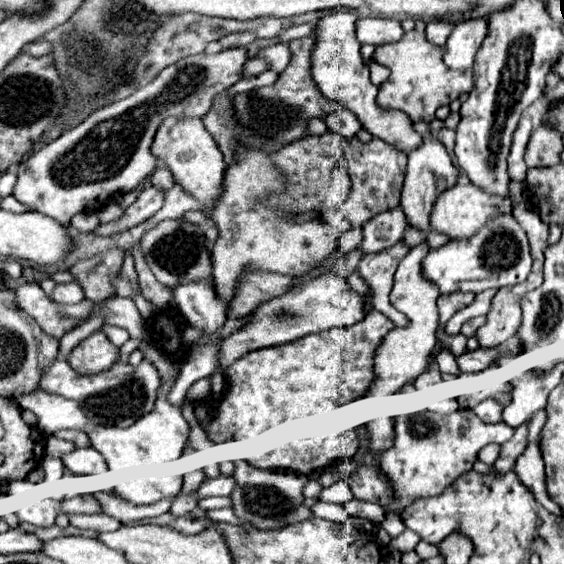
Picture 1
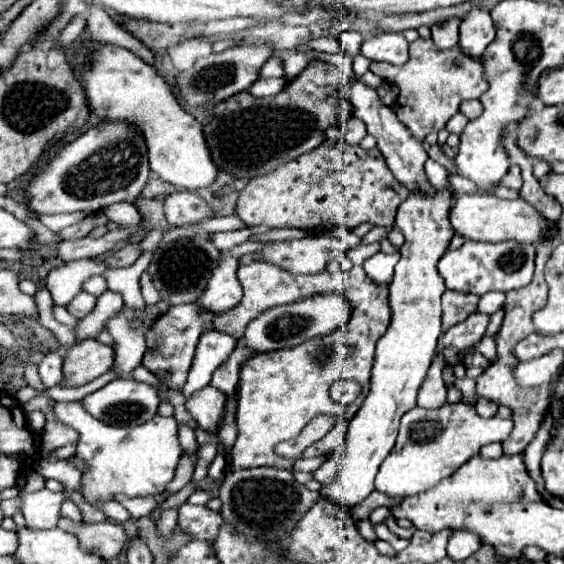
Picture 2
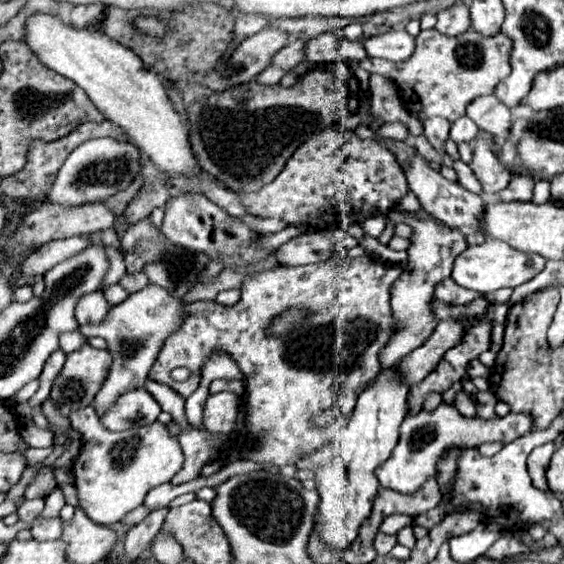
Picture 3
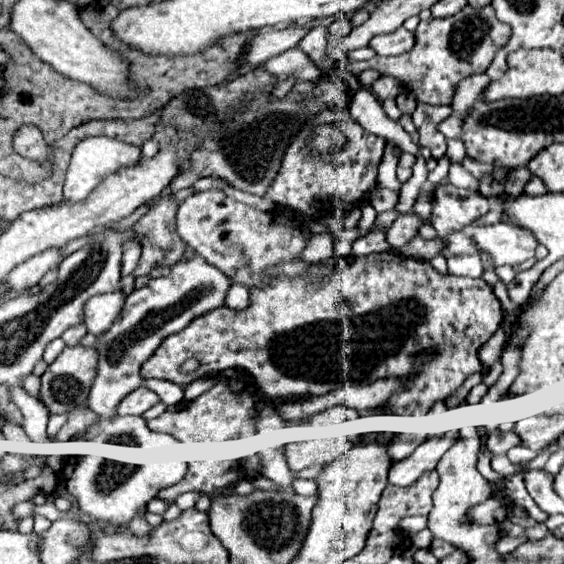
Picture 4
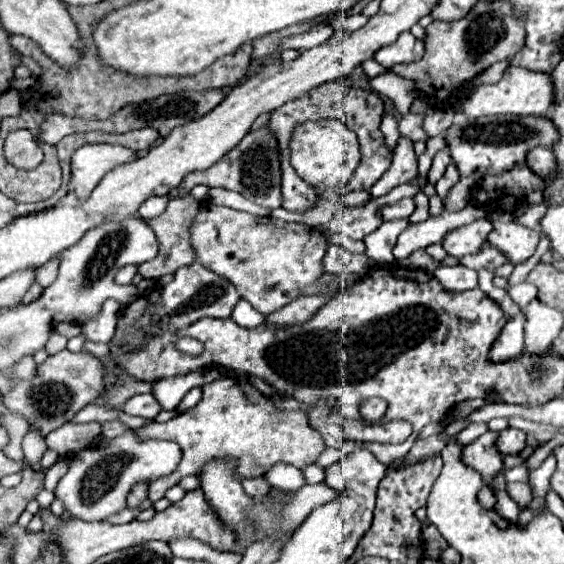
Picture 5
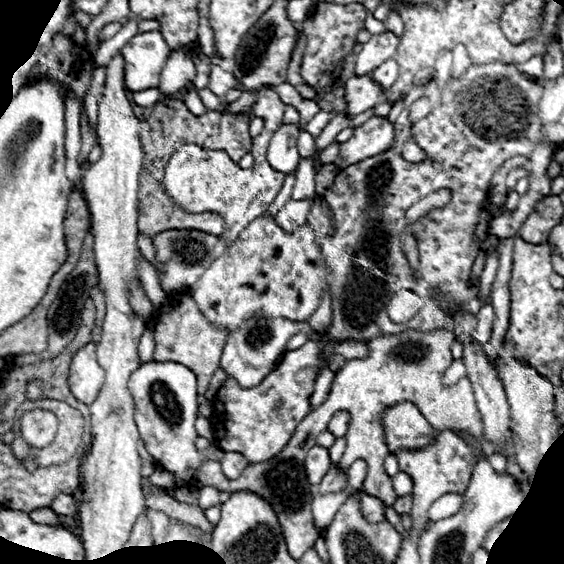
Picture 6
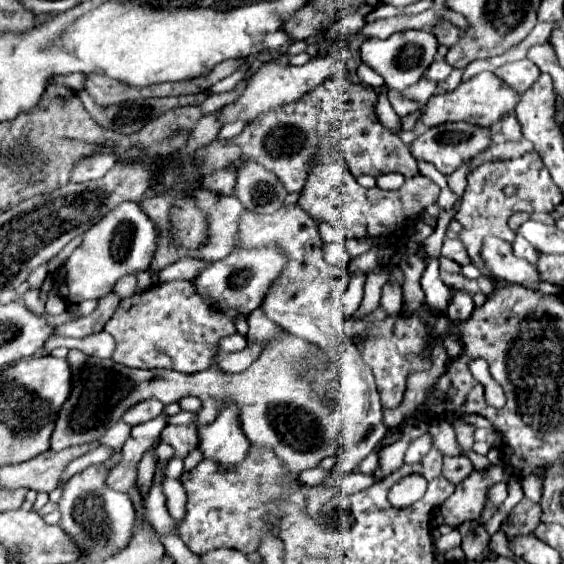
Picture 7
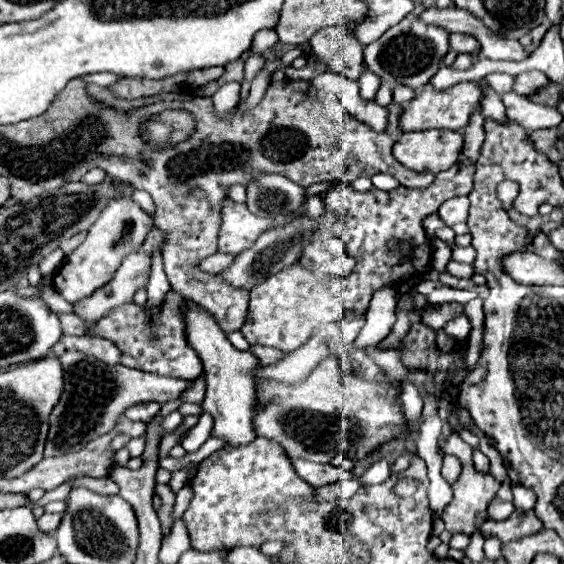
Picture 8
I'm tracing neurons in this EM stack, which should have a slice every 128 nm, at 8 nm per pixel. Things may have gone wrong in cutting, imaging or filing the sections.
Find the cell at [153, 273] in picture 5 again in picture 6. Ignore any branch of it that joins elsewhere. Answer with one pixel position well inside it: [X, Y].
[182, 335]

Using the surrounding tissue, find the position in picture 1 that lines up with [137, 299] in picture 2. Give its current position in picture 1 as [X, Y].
[134, 290]

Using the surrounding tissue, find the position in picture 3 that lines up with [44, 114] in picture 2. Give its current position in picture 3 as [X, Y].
[43, 111]

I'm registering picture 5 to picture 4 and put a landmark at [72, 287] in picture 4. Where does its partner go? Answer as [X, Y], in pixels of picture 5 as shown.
[71, 291]

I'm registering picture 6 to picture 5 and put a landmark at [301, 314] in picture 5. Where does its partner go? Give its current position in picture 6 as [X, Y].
[317, 282]

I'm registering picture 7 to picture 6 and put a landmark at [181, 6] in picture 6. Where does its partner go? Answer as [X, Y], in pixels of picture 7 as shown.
[466, 53]

